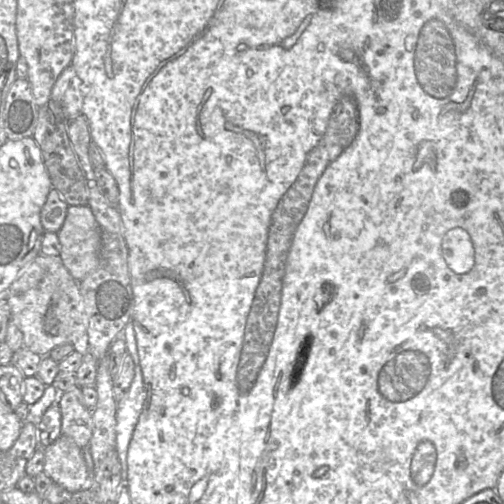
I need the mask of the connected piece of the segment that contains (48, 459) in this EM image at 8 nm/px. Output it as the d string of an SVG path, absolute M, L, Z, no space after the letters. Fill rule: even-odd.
M61 434L43 451L43 471L54 483L69 492L94 487L95 479L87 469L82 449L72 439Z

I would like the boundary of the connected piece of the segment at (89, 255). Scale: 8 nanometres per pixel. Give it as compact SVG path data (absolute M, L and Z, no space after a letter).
M69 206L65 222L57 233L61 244L60 257L72 277L81 282L99 265L101 228L91 210L86 206Z

